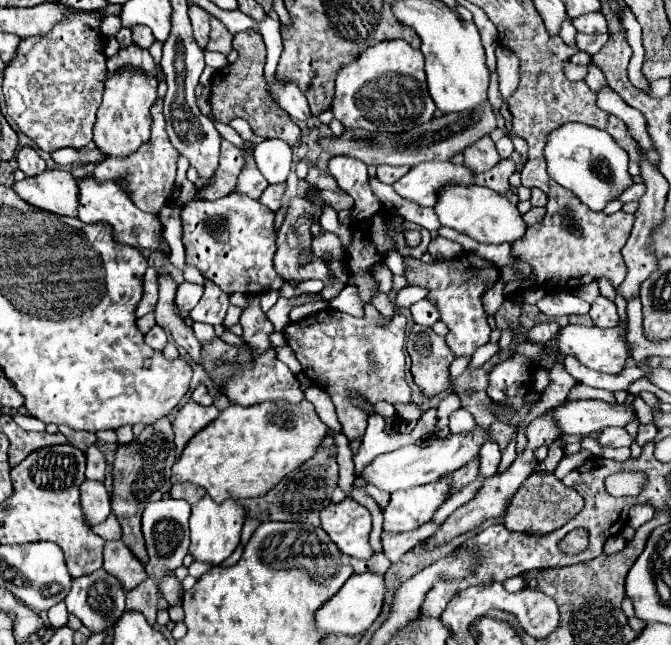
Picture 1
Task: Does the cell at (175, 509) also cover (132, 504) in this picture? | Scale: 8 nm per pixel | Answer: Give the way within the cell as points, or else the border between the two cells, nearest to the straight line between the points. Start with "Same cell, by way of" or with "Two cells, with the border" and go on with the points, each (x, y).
Two cells, with the border (144, 565), (148, 562), (148, 554), (146, 551), (144, 536), (142, 533), (142, 515), (144, 509), (151, 502), (156, 502), (162, 500), (163, 498)

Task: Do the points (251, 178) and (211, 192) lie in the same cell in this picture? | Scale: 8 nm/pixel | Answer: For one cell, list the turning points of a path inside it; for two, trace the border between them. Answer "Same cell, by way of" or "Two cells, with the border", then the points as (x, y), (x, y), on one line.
Two cells, with the border (234, 191), (235, 186), (238, 182), (239, 174), (242, 172), (242, 169), (244, 168), (244, 165), (246, 165), (248, 160), (248, 152), (244, 148)

